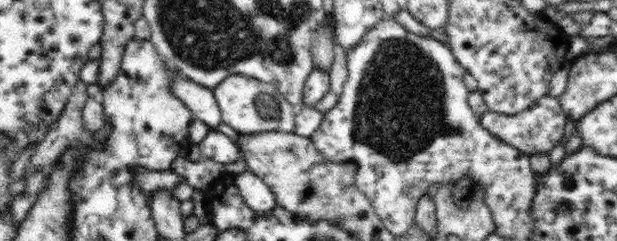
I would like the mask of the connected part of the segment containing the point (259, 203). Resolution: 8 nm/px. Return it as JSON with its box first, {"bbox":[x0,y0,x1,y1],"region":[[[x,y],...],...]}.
{"bbox":[236,171,276,215],"region":[[[250,171],[237,174],[236,186],[246,204],[256,213],[265,215],[276,204],[272,189],[270,189],[256,174]]]}

